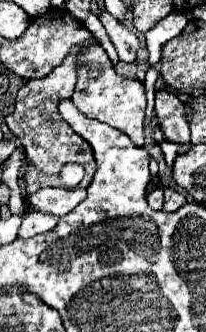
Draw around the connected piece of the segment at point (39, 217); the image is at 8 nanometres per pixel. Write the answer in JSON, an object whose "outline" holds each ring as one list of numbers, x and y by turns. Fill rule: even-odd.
{"outline":[[37,209,35,211,27,211,25,217,23,217,23,223,19,227,19,237,27,239,27,237,33,237,37,233,47,233,57,223,59,223,57,215,51,215,51,213,45,213,45,211,37,211]]}

